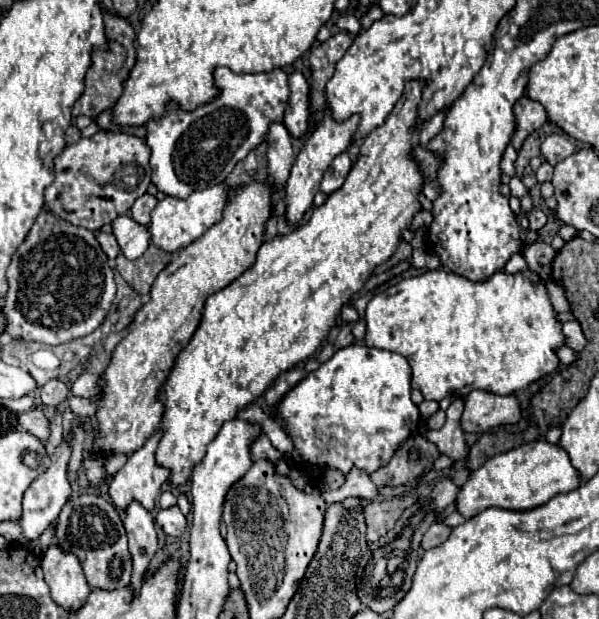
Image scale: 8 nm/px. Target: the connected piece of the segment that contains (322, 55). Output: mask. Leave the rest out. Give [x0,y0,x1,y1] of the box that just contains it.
[311,36,353,124]

